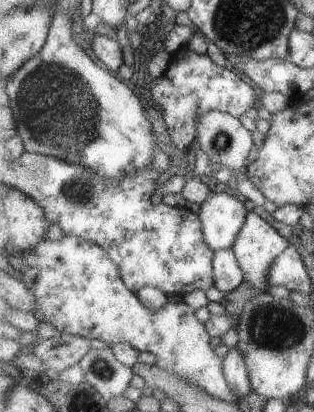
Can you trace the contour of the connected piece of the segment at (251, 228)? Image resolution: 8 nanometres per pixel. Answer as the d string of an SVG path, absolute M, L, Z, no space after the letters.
M249 212L247 222L233 247L253 286L269 293L268 278L274 262L291 246L290 241L262 215Z

